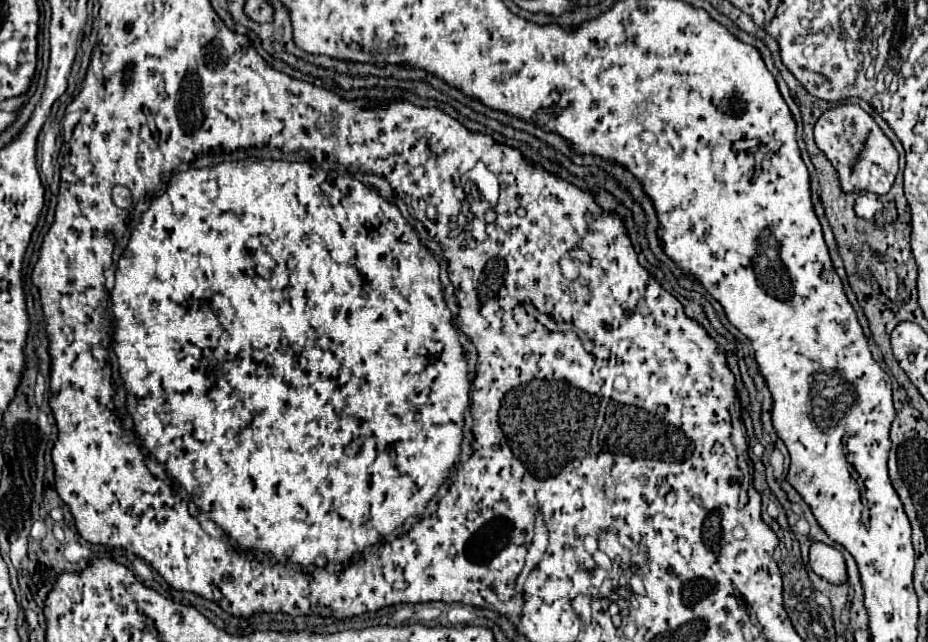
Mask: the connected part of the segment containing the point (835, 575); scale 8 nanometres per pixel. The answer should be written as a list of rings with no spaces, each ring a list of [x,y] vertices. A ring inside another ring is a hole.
[[[815,542],[809,552],[809,564],[813,572],[831,584],[845,584],[847,582],[847,566],[843,554],[827,544]]]

